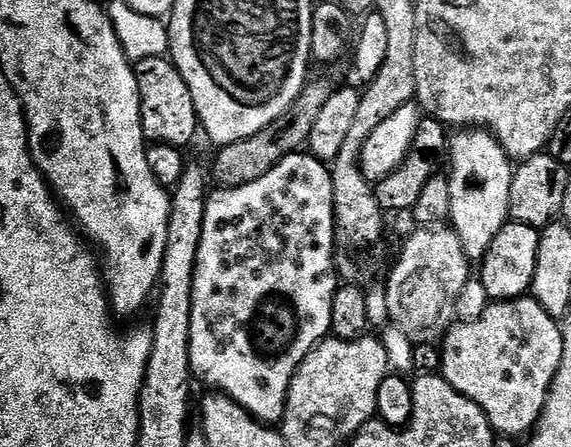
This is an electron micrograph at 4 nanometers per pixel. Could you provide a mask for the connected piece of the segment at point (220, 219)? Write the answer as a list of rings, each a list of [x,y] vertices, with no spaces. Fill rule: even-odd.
[[[299,152],[290,154],[284,160],[280,160],[280,164],[276,164],[276,168],[272,168],[264,176],[260,176],[258,180],[252,180],[243,186],[232,186],[229,188],[218,188],[207,197],[206,211],[204,212],[204,232],[200,240],[200,252],[196,256],[196,272],[194,273],[194,287],[192,288],[192,336],[190,337],[190,373],[195,379],[203,378],[210,385],[209,389],[214,392],[227,394],[236,404],[240,404],[251,414],[257,418],[259,422],[267,424],[281,423],[284,412],[286,411],[286,393],[290,387],[290,381],[294,379],[294,373],[300,368],[300,364],[304,360],[304,356],[308,356],[308,352],[312,352],[312,348],[318,345],[323,338],[331,333],[330,325],[332,324],[332,302],[335,292],[340,285],[339,279],[336,277],[334,268],[334,197],[332,196],[332,176],[330,175],[330,166],[322,162],[319,158],[315,158],[309,152]]]

